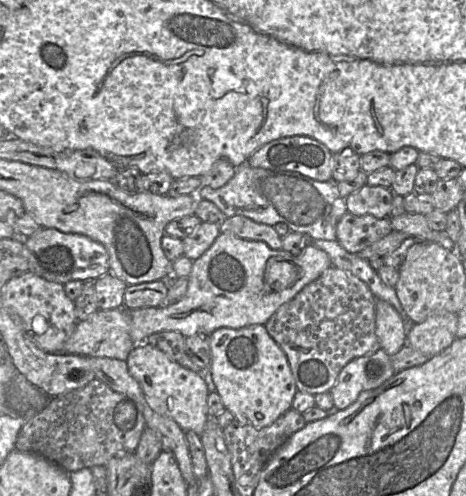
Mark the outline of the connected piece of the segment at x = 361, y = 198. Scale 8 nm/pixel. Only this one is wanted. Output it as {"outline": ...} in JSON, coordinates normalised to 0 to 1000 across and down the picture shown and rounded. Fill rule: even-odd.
{"outline":[[[783,371],[742,397],[745,427],[764,435],[792,431],[809,442],[839,438],[843,391],[839,379]]]}

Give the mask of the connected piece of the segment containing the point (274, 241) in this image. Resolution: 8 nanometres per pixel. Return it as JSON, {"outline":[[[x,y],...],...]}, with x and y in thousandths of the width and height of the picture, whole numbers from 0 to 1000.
{"outline":[[[526,435],[483,440],[470,458],[474,470],[502,472],[519,482],[564,486],[588,504],[605,502],[605,478],[586,456],[547,448]]]}

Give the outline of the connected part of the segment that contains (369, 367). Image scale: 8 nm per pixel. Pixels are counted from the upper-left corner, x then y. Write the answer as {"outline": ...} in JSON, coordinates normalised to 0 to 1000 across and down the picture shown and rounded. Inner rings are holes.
{"outline":[[[820,704],[749,728],[727,750],[706,792],[717,827],[738,827],[758,815],[775,790],[800,786],[848,754],[837,718]]]}

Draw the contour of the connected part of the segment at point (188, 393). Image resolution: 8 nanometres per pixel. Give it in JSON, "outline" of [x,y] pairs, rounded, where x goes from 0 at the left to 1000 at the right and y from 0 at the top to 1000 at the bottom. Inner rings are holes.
{"outline":[[[294,694],[270,732],[326,827],[371,845],[395,869],[414,869],[427,879],[436,873],[448,843],[444,804],[451,790],[425,752],[384,736],[324,694]]]}

